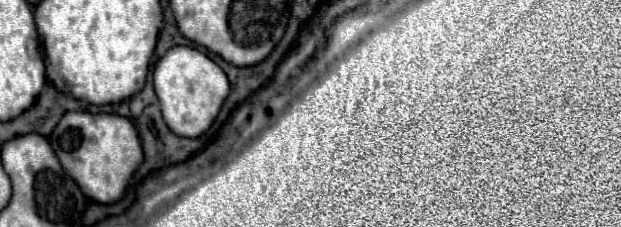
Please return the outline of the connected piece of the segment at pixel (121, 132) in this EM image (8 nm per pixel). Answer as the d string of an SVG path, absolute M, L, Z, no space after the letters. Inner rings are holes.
M69 111L61 117L57 127L49 135L49 141L57 153L63 169L67 169L67 175L75 177L79 189L83 189L83 193L87 193L87 197L95 199L97 203L105 203L105 205L115 203L123 197L131 175L143 163L143 147L141 147L137 129L133 127L133 123L127 117L121 117L121 115L107 115L107 113L91 115L87 111Z

